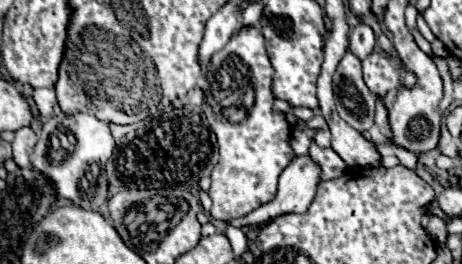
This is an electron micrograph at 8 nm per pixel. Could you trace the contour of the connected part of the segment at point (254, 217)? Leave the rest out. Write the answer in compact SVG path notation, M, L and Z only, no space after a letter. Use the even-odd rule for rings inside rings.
M294 156L294 160L284 168L278 182L278 194L272 202L256 208L244 218L229 220L228 224L240 228L244 224L264 224L272 216L288 214L288 212L306 212L314 200L316 186L320 182L322 168L308 156Z

